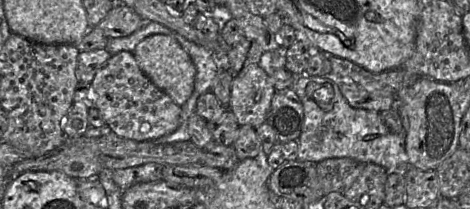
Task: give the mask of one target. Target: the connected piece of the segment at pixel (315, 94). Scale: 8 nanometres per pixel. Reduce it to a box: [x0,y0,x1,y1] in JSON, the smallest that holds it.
[293,75,412,175]

